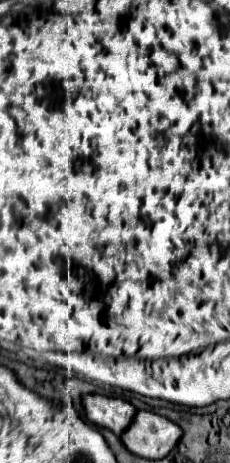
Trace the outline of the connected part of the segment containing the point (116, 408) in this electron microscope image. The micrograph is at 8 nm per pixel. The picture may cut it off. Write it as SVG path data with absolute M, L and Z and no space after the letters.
M84 394L82 408L84 408L86 418L92 424L100 428L108 428L114 434L122 434L136 414L130 402L120 400L120 398L100 396L100 394Z

